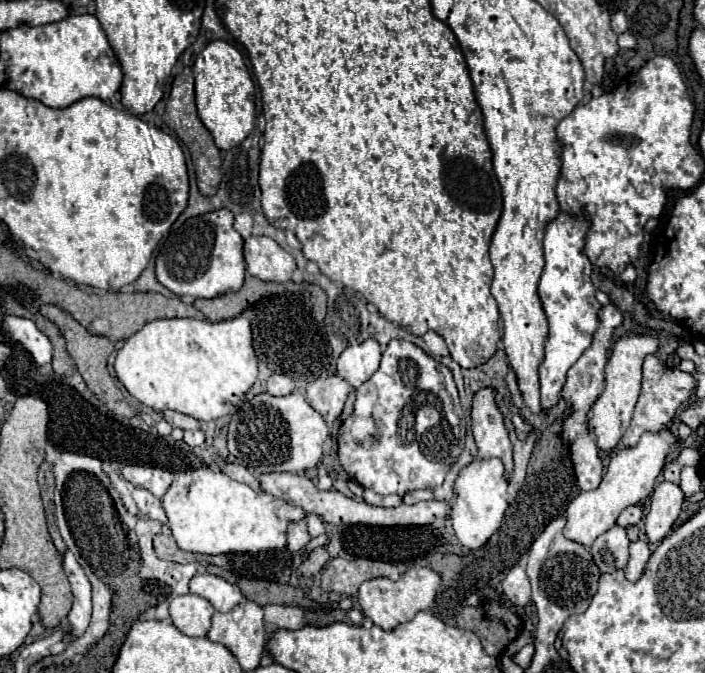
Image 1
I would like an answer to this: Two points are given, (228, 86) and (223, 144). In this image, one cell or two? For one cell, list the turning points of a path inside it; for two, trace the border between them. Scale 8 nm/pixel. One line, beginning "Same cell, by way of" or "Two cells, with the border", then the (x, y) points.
Same cell, by way of (217, 93), (219, 115), (229, 124)

